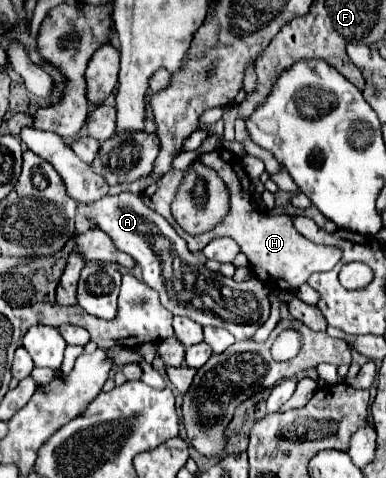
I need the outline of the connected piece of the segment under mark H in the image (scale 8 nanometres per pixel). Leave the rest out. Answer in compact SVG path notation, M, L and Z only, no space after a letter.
M218 148L210 154L198 154L196 162L202 162L204 166L212 168L226 182L226 188L228 188L228 194L230 194L230 212L226 214L222 224L214 226L210 232L190 236L172 218L170 204L178 194L182 178L190 172L190 166L186 170L170 170L168 174L164 174L162 180L156 184L158 190L150 196L150 208L156 210L158 214L162 214L176 228L176 232L188 242L188 248L192 250L192 254L200 252L214 238L220 238L220 236L234 238L238 242L240 250L248 256L250 268L256 274L256 278L262 280L268 288L278 288L278 290L288 290L288 292L292 292L300 284L304 284L310 278L310 274L332 270L338 264L342 252L338 248L332 248L332 246L316 246L314 242L310 242L308 238L298 234L298 230L294 228L290 216L266 216L264 212L254 212L252 194L248 192L250 190L250 180L248 180L248 174L242 170L242 164L240 164L236 154L230 154L230 150Z

